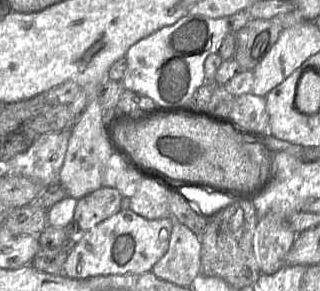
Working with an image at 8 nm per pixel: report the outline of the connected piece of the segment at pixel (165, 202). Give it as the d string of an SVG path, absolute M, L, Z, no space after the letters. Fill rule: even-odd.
M142 179L134 195L130 197L130 209L149 220L171 218L169 196L170 192L155 180Z

